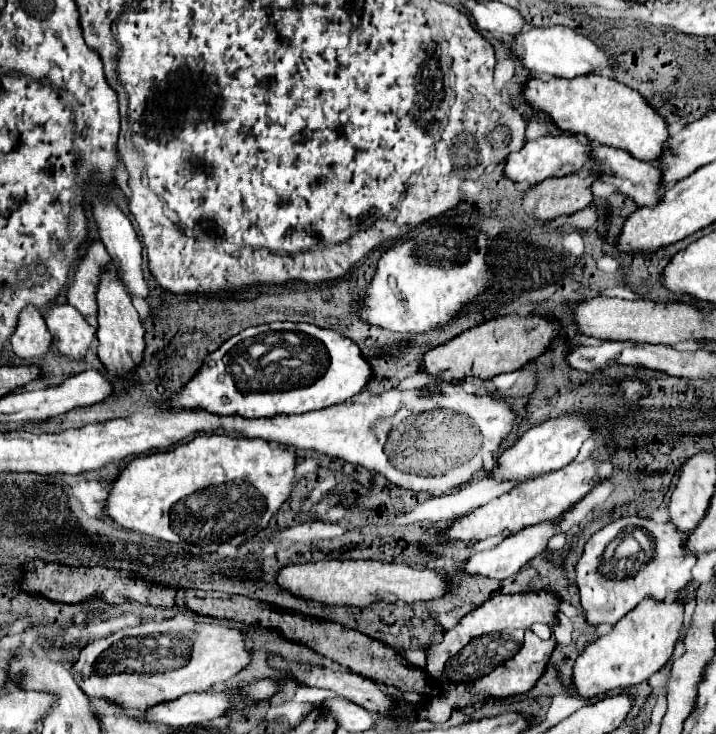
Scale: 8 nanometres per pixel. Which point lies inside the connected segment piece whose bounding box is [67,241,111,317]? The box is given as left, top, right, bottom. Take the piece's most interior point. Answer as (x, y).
(82, 293)

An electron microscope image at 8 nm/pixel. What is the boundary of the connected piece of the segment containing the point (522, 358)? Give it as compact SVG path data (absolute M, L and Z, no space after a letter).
M507 315L497 317L491 321L485 321L469 331L463 331L461 335L453 337L451 341L437 345L429 349L421 357L421 371L433 375L435 383L457 383L469 377L489 381L495 375L511 373L521 369L525 363L537 359L545 353L549 343L557 335L557 323L551 323L541 317L519 317L519 315Z

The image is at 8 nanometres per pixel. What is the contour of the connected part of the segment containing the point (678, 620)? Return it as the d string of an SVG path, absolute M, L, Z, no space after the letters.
M645 599L643 603L637 605L629 615L625 615L613 629L611 633L599 637L591 645L585 647L585 651L577 657L573 665L573 687L583 699L593 699L605 693L619 693L625 691L633 685L639 685L647 681L653 673L657 673L671 657L675 641L679 637L679 627L683 623L683 605L679 601L673 603L657 603L653 599Z

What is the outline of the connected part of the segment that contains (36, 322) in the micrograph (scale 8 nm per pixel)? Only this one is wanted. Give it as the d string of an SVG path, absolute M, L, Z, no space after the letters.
M29 307L19 315L11 347L19 359L39 359L51 351L53 337L47 331L43 315Z

